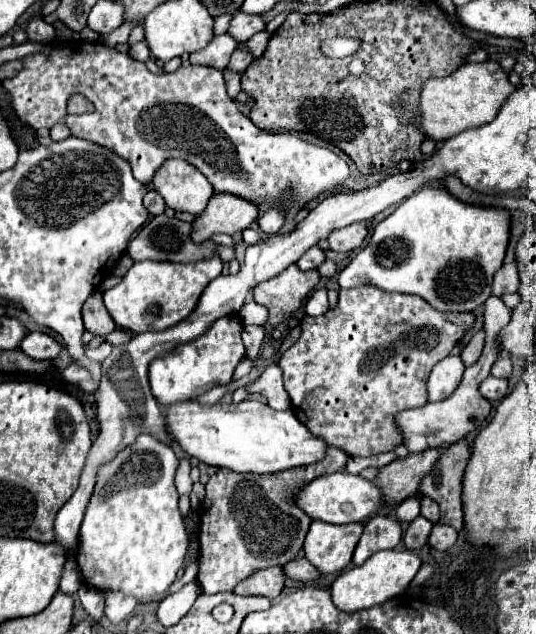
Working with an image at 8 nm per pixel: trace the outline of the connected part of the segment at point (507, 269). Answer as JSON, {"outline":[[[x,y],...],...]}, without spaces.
{"outline":[[[514,260],[510,264],[504,264],[494,274],[492,294],[502,296],[506,292],[518,292],[518,286],[520,286],[520,266],[518,266],[518,260]]]}

